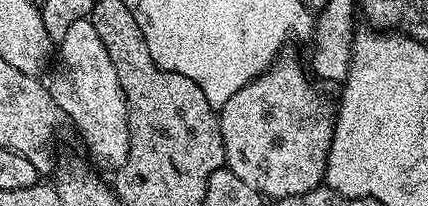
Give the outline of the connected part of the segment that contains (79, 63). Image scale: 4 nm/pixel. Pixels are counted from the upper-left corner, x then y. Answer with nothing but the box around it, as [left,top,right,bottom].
[48,17,128,172]

